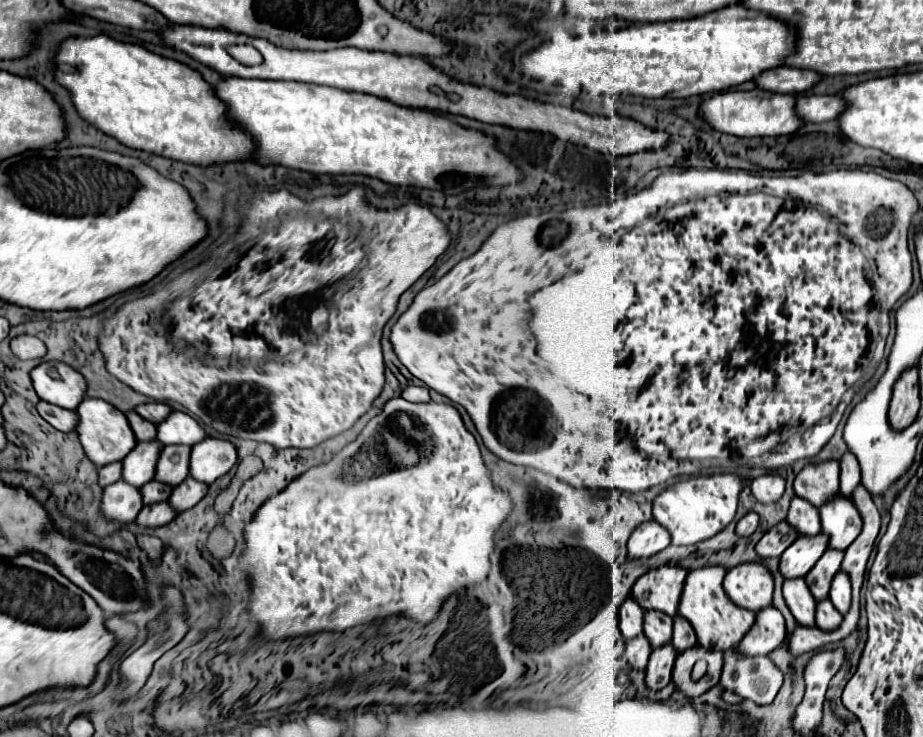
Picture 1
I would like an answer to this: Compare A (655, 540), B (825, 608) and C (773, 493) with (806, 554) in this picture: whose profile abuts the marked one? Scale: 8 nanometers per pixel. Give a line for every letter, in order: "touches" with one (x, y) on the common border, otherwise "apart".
A: apart
B: apart
C: apart

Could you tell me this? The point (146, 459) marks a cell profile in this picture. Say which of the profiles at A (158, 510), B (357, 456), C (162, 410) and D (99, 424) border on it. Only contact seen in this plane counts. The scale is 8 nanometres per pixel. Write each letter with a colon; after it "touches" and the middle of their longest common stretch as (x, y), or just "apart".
A: apart
B: apart
C: apart
D: touches (130, 451)

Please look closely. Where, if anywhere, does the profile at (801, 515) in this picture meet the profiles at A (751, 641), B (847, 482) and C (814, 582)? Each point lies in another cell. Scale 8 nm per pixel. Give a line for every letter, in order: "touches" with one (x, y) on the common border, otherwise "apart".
A: apart
B: apart
C: apart

